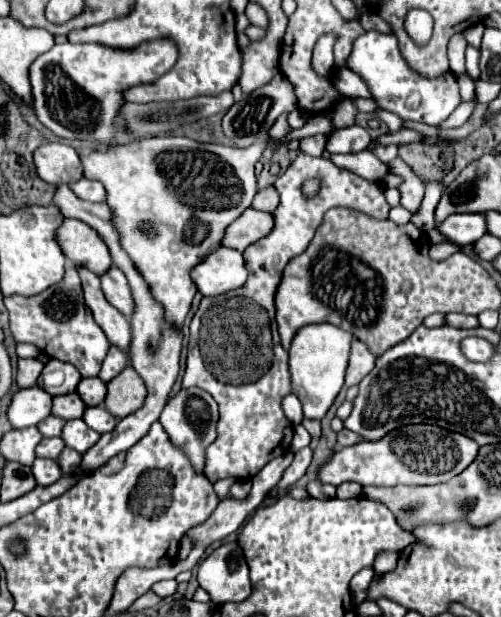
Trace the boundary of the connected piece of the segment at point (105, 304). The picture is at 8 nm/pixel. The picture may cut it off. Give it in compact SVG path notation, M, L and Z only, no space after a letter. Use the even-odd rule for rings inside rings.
M78 268L80 278L82 278L82 288L84 288L84 298L86 306L92 310L94 320L98 326L104 330L108 342L116 348L122 348L122 352L130 350L130 340L132 340L132 328L126 316L122 316L108 300L102 296L100 288L100 278L92 274L86 268Z

